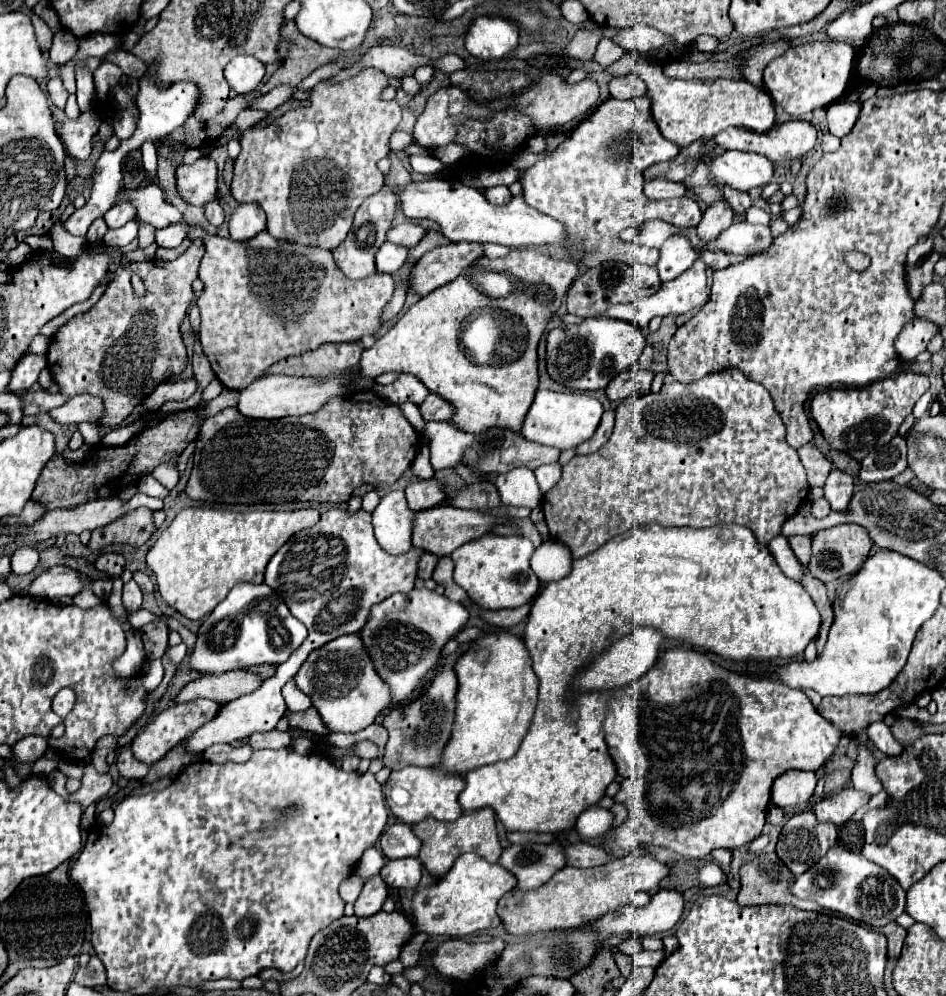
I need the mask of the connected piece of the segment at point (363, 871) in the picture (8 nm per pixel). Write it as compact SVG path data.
M371 846L371 848L367 848L367 850L363 852L363 856L361 856L359 864L357 864L357 872L361 874L363 880L369 880L373 874L379 874L379 870L381 870L383 866L385 866L383 854L381 854L375 846Z

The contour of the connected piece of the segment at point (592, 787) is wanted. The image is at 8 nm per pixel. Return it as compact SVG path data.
M649 524L649 526L637 526L637 528L629 530L627 534L615 536L613 540L609 540L607 544L597 548L595 552L587 554L585 558L573 560L571 574L567 578L559 580L559 582L547 584L541 590L541 594L533 600L533 606L531 606L531 612L529 612L529 618L527 618L527 626L525 626L525 644L527 644L527 650L531 652L533 670L539 678L539 704L537 704L537 710L535 710L533 724L531 724L529 732L525 734L519 750L513 758L509 758L505 762L495 762L495 764L487 764L487 766L481 766L481 768L473 768L465 774L465 790L459 796L459 804L463 806L463 810L479 810L479 808L485 808L485 806L493 808L507 832L551 832L551 834L555 834L555 832L571 830L577 822L577 816L581 812L585 812L589 806L597 804L605 796L605 788L617 776L617 768L615 768L615 762L609 754L609 748L605 744L605 734L603 734L603 720L607 716L607 700L611 698L613 692L607 690L607 692L573 694L571 692L573 678L577 676L577 672L581 668L587 668L603 650L607 650L607 646L611 646L611 642L629 634L637 626L657 628L665 636L665 640L677 640L679 644L685 644L685 646L695 648L695 650L717 654L725 660L747 662L747 660L793 658L793 656L803 654L805 646L819 632L819 624L821 624L821 616L819 616L811 596L803 590L803 586L797 580L791 580L781 572L773 554L769 552L769 548L763 546L761 542L757 542L755 534L751 534L751 530L747 530L743 526L711 526L711 530L687 530L687 528L663 528L663 526Z

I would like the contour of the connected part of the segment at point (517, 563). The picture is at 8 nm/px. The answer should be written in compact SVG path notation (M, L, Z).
M485 534L477 540L471 540L457 548L451 554L455 562L453 580L459 584L469 598L485 610L503 610L503 608L517 608L533 600L539 592L539 578L533 574L529 566L529 558L535 546L525 536L495 536Z

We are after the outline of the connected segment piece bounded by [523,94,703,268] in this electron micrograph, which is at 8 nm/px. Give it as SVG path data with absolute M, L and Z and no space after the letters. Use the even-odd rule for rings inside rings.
M643 94L631 100L605 100L589 118L585 118L571 136L553 152L543 150L543 136L529 140L529 150L545 154L537 160L523 178L525 204L555 218L563 224L569 238L579 242L577 248L567 248L569 256L587 268L601 262L637 264L637 254L653 254L651 248L639 242L623 242L619 234L647 220L663 220L671 224L697 224L703 216L697 200L683 196L675 200L649 200L643 194L643 172L679 154L673 142L661 138L661 132L651 116L651 98Z

